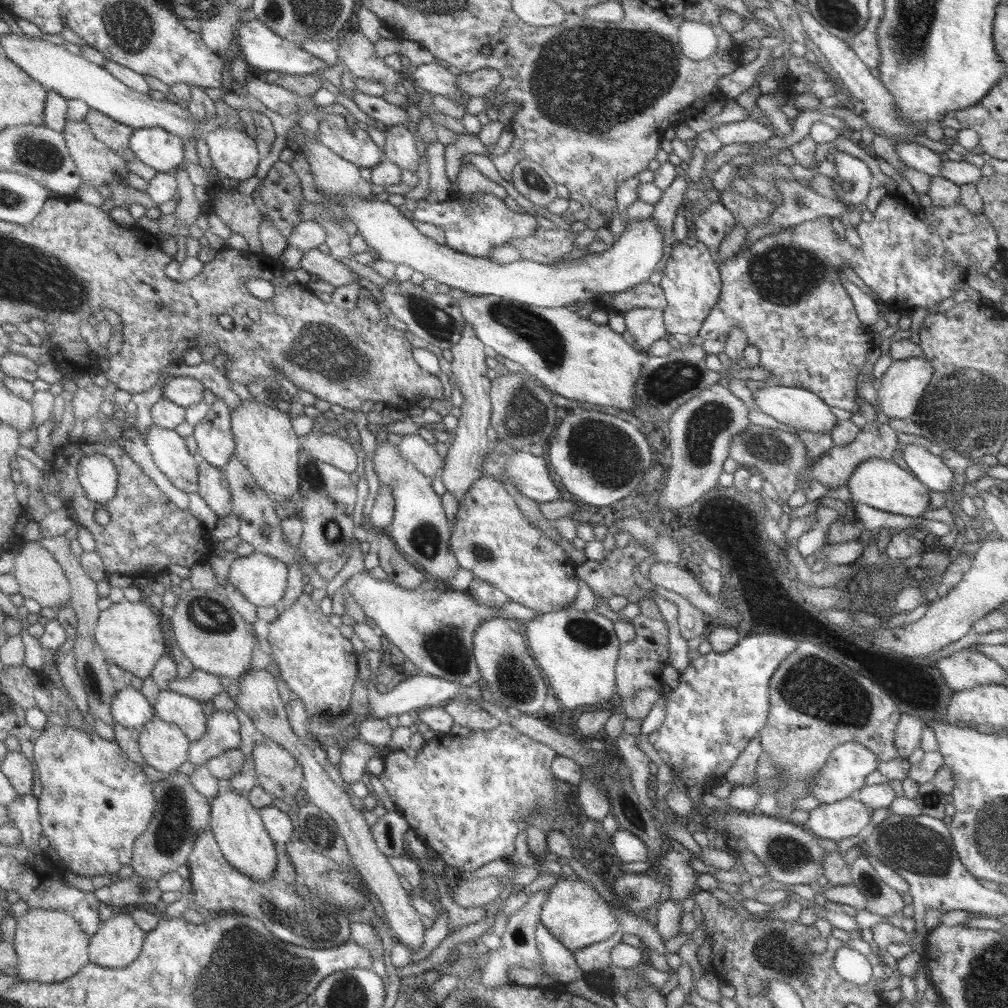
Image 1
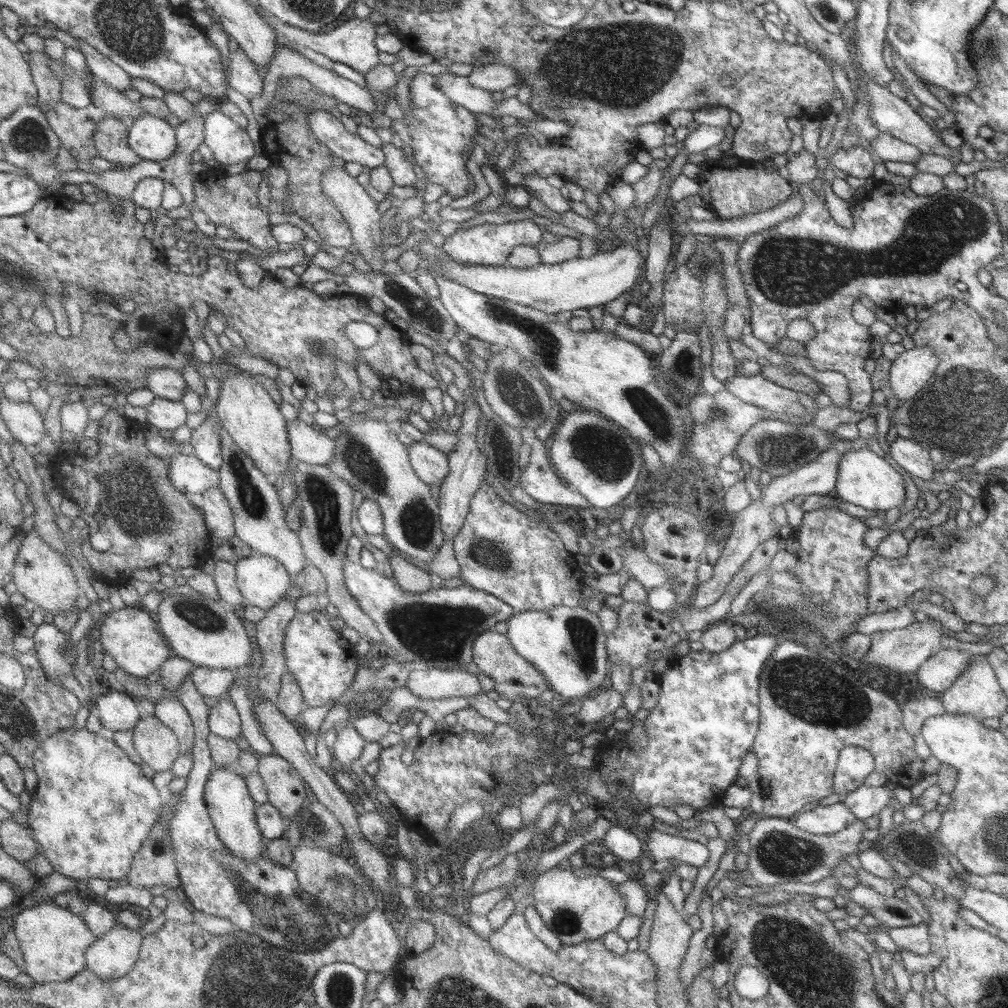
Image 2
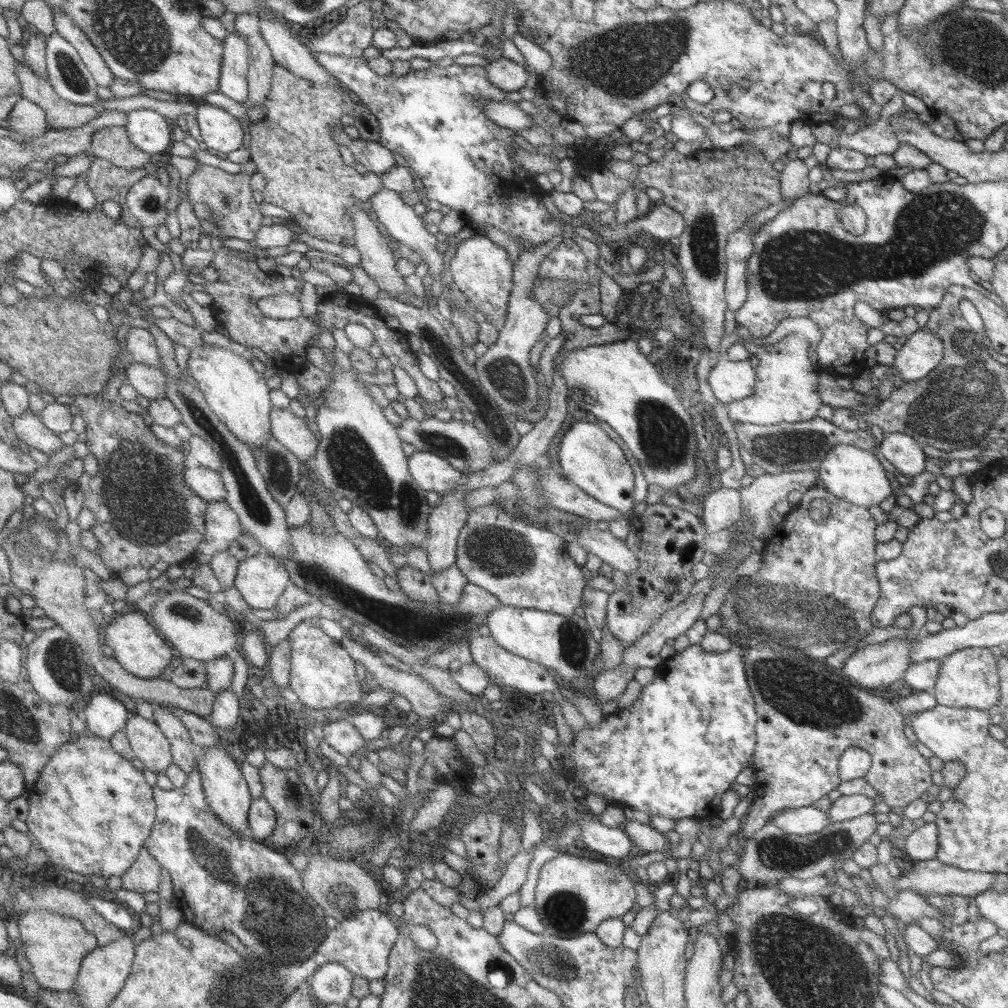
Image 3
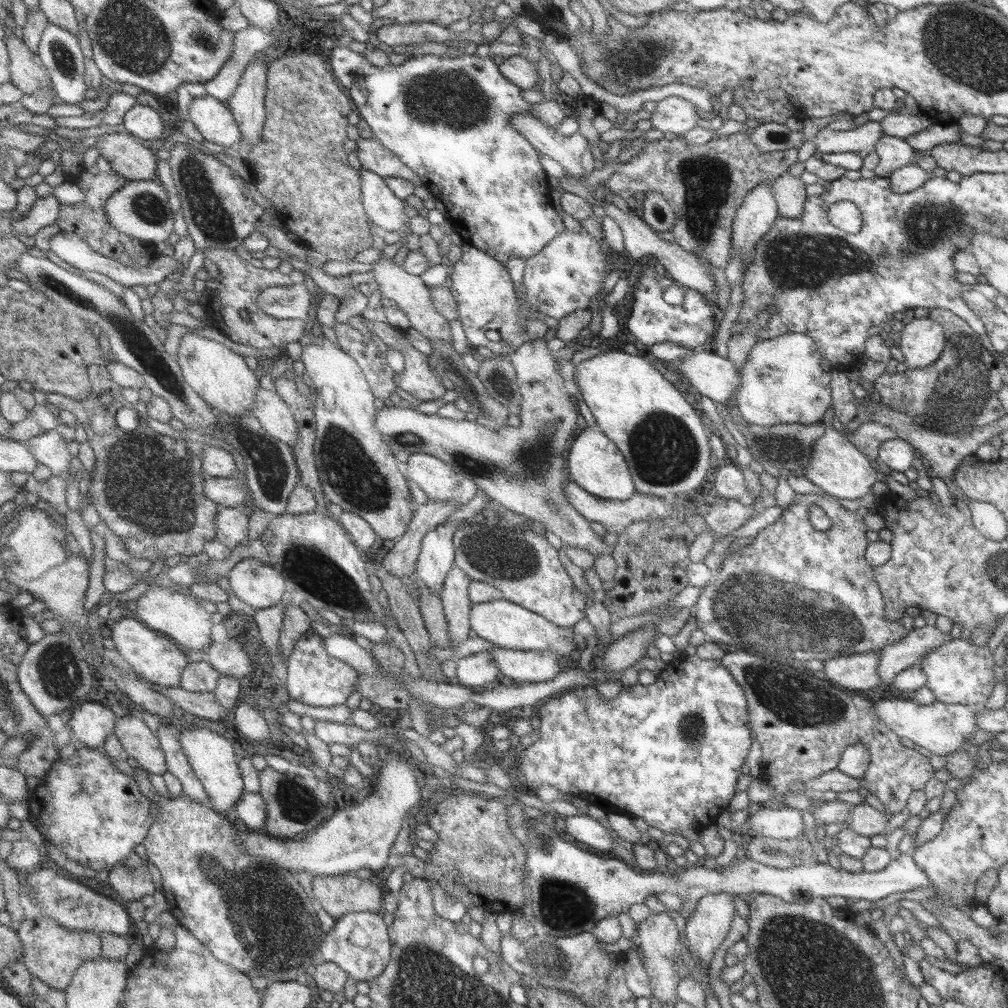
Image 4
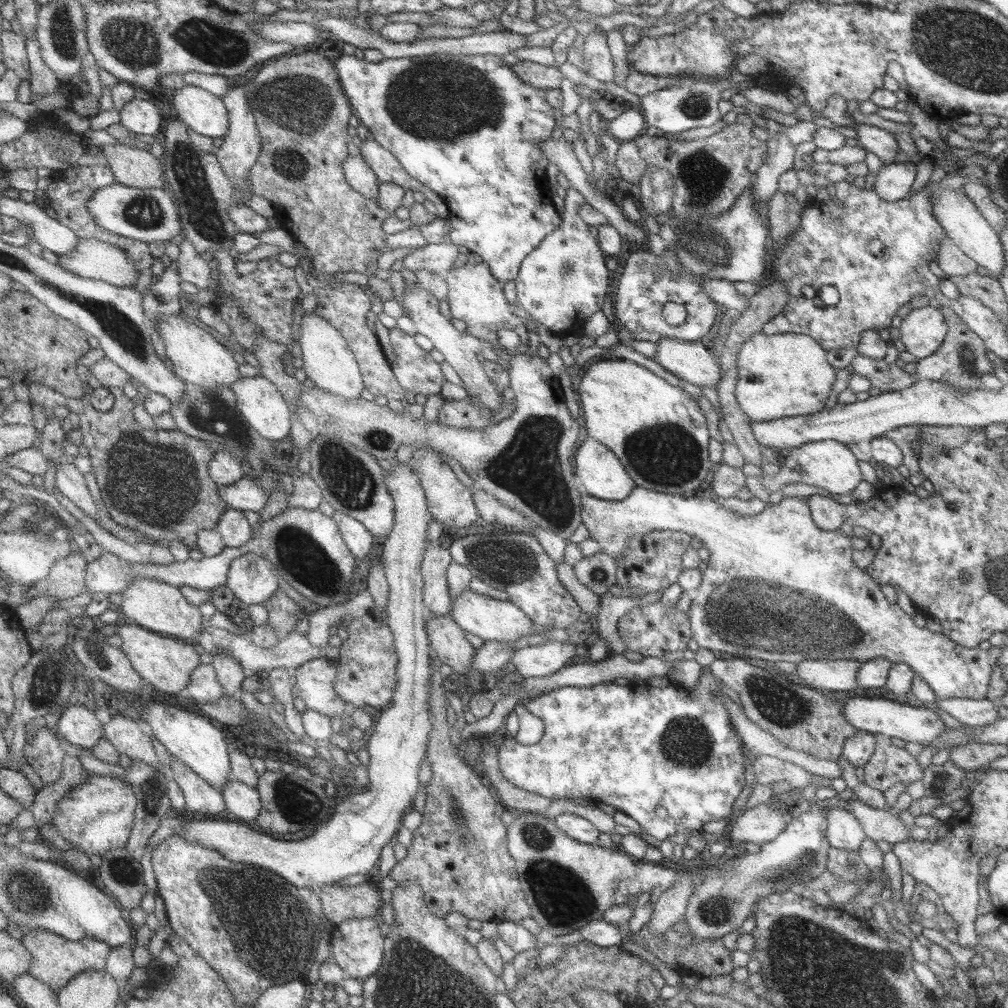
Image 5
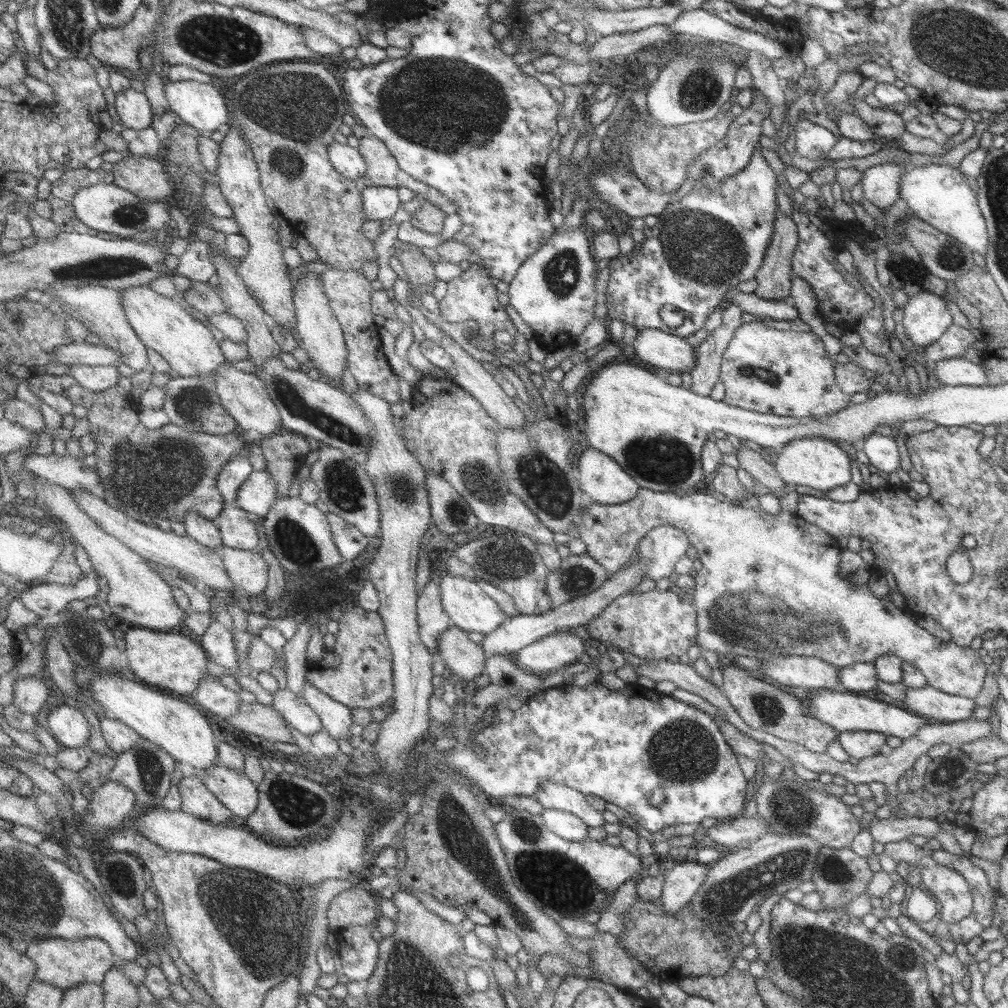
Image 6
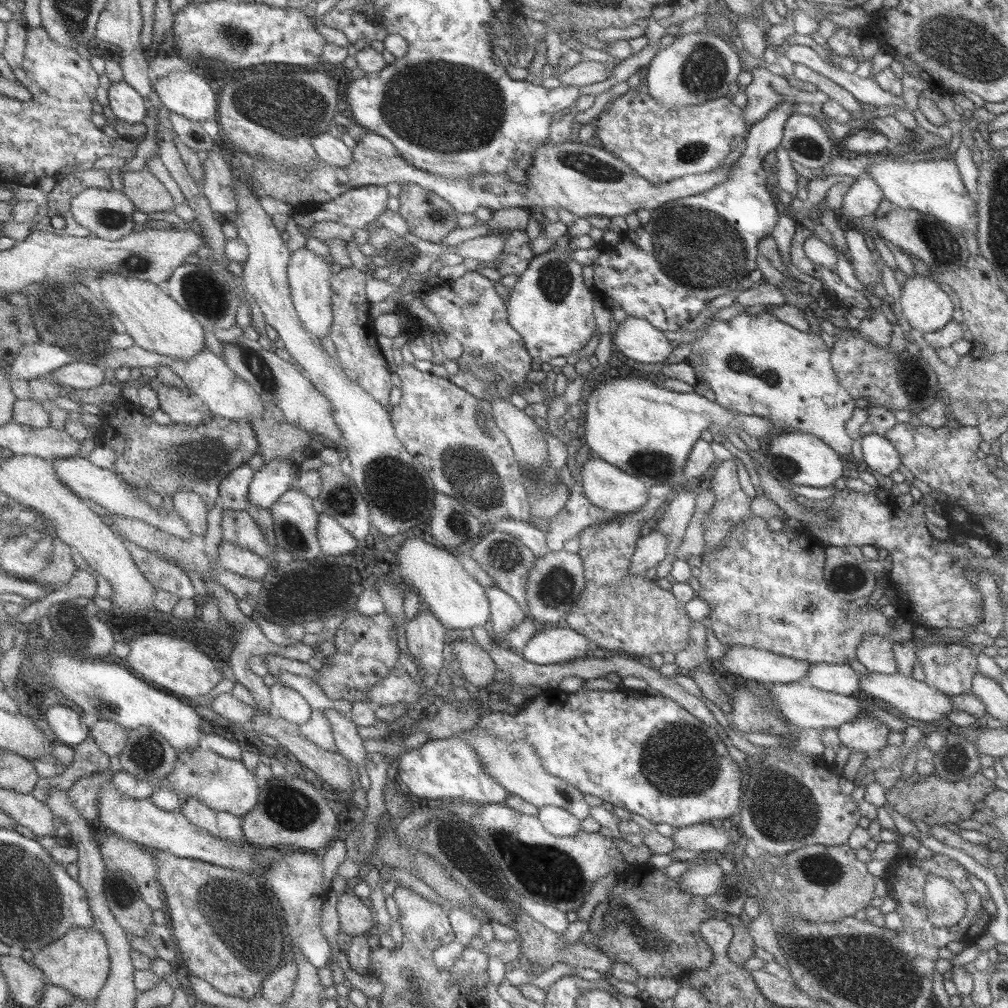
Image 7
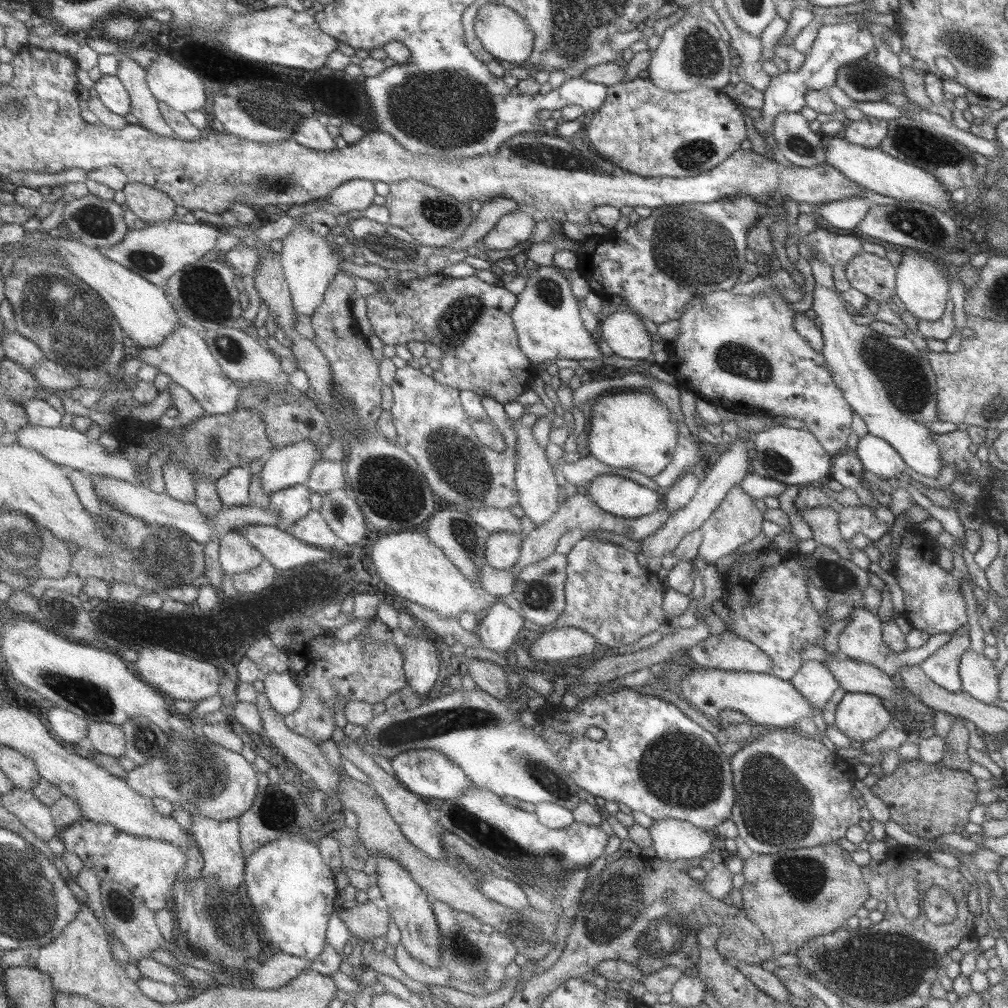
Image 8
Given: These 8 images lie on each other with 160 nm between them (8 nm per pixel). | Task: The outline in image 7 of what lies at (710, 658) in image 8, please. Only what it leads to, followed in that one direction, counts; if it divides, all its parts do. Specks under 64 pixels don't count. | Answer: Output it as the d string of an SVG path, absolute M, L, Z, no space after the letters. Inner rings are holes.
M727 646L720 664L742 681L755 680L761 684L799 682L804 679L810 664L782 657L749 646Z

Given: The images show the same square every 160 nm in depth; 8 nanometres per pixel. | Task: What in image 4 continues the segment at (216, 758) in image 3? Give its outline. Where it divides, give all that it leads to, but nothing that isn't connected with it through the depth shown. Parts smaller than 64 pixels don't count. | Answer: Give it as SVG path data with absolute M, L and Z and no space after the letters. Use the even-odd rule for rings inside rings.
M191 728L183 736L180 736L185 754L188 755L189 762L196 771L197 778L201 779L205 790L210 796L209 804L217 812L233 812L237 803L246 793L244 777L240 769L240 763L233 748L233 742L217 732L213 728L201 730L201 728Z

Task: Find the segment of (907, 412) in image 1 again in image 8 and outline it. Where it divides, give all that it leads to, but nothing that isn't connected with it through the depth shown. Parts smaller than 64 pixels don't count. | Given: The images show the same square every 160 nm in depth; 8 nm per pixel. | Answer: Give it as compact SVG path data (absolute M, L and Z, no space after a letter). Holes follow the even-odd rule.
M901 252L901 256L901 263L895 268L894 293L903 302L904 310L907 310L918 321L935 322L939 320L949 300L947 294L949 280L943 267L923 255Z

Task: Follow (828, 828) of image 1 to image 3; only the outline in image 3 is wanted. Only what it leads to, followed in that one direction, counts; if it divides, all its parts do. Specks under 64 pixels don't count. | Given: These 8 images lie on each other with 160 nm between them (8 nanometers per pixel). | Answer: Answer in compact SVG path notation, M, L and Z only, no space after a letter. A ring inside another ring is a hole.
M807 805L778 812L768 823L779 828L783 834L808 836L823 831L832 824L832 820L825 811Z

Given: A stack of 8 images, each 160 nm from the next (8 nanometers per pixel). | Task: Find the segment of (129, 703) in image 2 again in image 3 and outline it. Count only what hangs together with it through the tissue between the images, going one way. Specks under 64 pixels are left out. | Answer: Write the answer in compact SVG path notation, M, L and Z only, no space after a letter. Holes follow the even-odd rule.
M92 694L90 703L77 715L85 719L89 733L109 740L124 730L132 716L123 702L109 694Z

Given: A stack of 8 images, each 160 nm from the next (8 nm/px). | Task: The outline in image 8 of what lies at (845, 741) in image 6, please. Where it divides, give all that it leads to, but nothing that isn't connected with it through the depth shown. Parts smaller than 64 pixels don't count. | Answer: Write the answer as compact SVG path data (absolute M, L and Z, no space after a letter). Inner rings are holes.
M865 692L845 693L836 705L834 720L835 728L842 732L847 738L855 742L865 742L875 738L880 732L883 732L890 720L893 718L889 712L881 705L881 698L875 694Z

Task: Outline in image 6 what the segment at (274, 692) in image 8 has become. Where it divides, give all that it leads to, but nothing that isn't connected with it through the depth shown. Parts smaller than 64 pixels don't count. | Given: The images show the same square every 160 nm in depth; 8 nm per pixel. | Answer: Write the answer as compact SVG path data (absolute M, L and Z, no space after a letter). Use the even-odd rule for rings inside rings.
M279 689L273 696L273 708L277 709L289 724L309 737L323 731L320 716L309 706L302 694Z

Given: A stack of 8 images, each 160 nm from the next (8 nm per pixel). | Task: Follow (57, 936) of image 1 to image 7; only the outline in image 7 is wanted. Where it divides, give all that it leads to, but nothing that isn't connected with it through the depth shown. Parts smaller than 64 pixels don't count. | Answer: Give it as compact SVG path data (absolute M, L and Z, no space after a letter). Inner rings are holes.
M73 928L49 946L42 947L33 954L34 966L45 975L48 986L59 986L85 1001L95 1000L99 992L112 976L112 958L108 942L100 930L93 928Z

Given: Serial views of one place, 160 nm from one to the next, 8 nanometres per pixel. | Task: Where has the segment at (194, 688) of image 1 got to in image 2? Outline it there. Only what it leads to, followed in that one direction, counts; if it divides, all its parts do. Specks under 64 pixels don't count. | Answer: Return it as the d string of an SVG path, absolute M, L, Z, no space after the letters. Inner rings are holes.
M195 666L191 676L203 696L223 698L233 686L236 674L227 668L211 669Z

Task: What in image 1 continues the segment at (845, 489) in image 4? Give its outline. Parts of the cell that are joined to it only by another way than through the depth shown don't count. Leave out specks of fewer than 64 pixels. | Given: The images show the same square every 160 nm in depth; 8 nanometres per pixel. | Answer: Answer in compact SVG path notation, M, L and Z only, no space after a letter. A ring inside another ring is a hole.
M868 458L855 467L845 482L851 502L866 504L871 508L909 518L920 517L929 507L929 490L910 472L881 458Z

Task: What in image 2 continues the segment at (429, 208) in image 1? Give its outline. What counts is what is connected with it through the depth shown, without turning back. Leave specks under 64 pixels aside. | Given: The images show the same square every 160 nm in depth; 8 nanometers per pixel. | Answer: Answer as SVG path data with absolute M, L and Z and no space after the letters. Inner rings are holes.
M531 219L510 221L500 225L483 223L466 229L459 228L445 238L441 252L447 253L453 260L464 265L503 266L515 246L534 246L541 241L541 227Z

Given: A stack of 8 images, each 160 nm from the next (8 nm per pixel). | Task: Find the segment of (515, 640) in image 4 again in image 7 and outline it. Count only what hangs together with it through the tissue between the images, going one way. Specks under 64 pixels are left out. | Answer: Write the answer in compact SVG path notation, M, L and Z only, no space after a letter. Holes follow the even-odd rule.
M419 537L405 539L396 552L396 561L404 583L412 586L422 606L434 612L447 629L475 629L489 627L492 617L487 589L465 570L464 565L453 553L443 547L433 546Z

